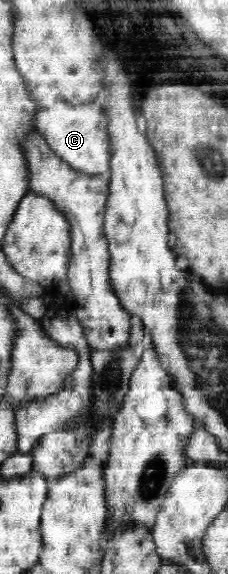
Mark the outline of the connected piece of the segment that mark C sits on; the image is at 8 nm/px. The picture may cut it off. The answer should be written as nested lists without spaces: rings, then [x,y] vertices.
[[[76,97],[70,102],[54,104],[52,108],[38,111],[34,118],[36,128],[48,146],[64,162],[74,170],[94,176],[108,176],[110,170],[111,149],[109,148],[109,135],[107,134],[108,121],[105,120],[101,103],[89,102],[88,105],[79,102]]]

